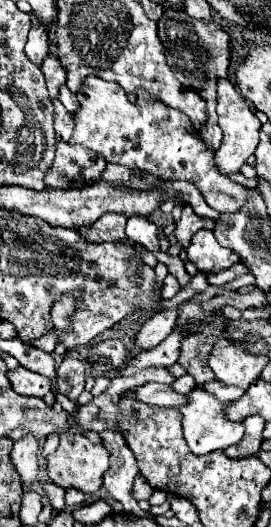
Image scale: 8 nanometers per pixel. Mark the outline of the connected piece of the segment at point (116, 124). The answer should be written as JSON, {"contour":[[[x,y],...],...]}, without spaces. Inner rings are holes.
{"contour":[[[89,76],[81,86],[79,94],[81,108],[73,114],[75,130],[71,136],[71,144],[79,144],[91,148],[105,156],[107,162],[129,166],[131,170],[143,170],[157,174],[163,180],[181,180],[191,182],[203,194],[205,202],[221,212],[233,214],[245,200],[253,194],[255,188],[233,182],[231,178],[219,174],[213,166],[213,152],[201,144],[197,134],[191,134],[189,118],[173,108],[161,104],[155,96],[137,92],[135,100],[127,98],[121,86],[113,82],[105,82],[97,76]]]}

